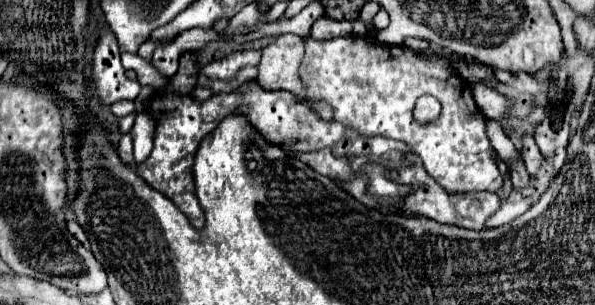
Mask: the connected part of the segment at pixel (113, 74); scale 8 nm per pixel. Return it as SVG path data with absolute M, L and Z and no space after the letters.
M107 31L95 47L93 79L99 99L107 105L119 99L135 99L139 95L141 85L125 77L125 69L119 59L119 45L111 31Z

